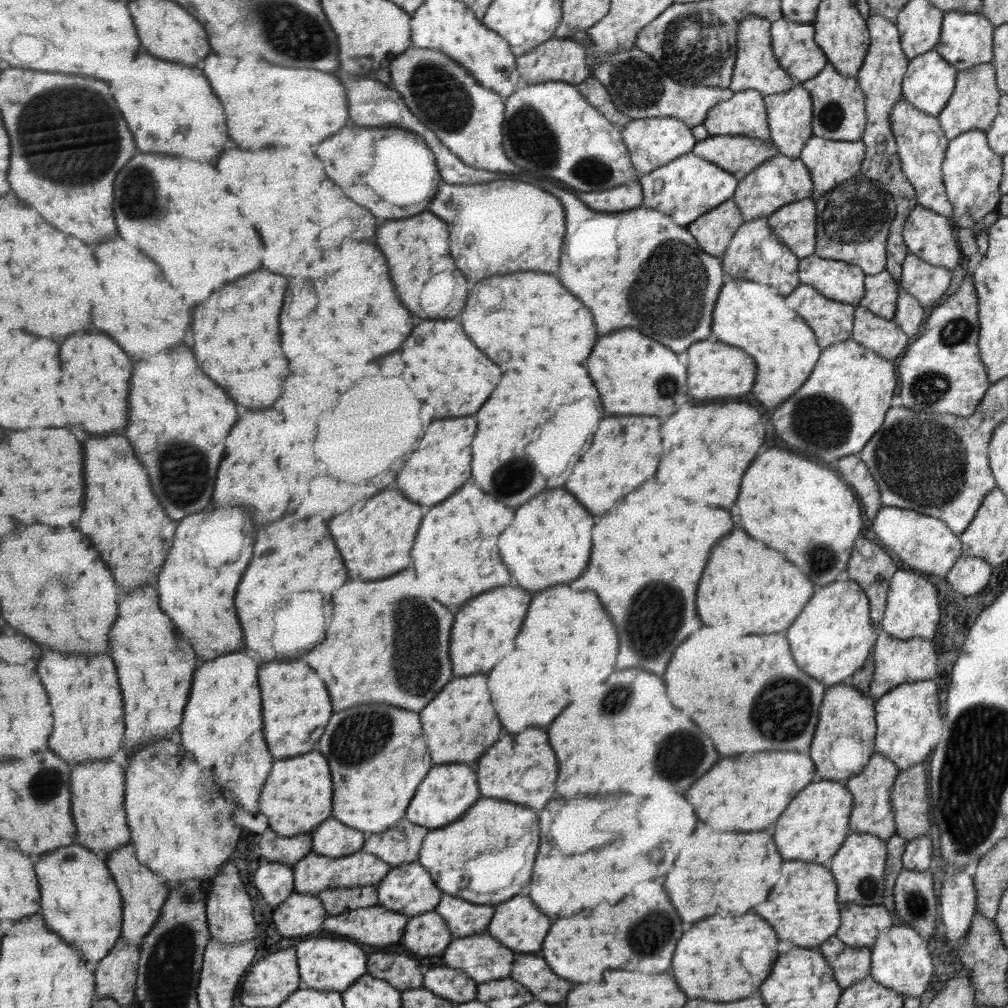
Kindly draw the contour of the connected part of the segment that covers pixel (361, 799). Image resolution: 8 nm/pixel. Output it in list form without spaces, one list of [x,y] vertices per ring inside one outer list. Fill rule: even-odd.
[[[389,704],[357,706],[335,714],[319,742],[319,752],[333,766],[333,816],[366,835],[383,833],[405,818],[419,784],[433,768],[433,754],[429,754],[419,712]],[[385,750],[391,752],[387,764],[405,766],[385,766]]]

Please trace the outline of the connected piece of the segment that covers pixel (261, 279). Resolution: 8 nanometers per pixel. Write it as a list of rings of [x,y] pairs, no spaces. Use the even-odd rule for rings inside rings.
[[[257,270],[247,274],[243,280],[245,302],[233,310],[219,310],[219,296],[209,298],[197,306],[193,318],[193,338],[195,354],[203,370],[217,380],[233,398],[249,408],[269,408],[277,402],[283,382],[289,376],[289,360],[281,350],[279,316],[283,308],[283,298],[289,286],[289,278],[273,274],[269,270]],[[253,382],[253,384],[241,384]]]

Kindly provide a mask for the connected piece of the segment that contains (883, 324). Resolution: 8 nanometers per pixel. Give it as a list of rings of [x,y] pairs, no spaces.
[[[856,305],[853,310],[851,339],[885,360],[904,352],[910,338],[891,320],[885,320]]]

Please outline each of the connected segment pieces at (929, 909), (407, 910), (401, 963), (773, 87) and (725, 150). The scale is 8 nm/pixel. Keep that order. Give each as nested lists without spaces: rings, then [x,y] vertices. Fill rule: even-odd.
[[[899,870],[892,886],[891,898],[899,925],[912,928],[926,940],[935,934],[935,906],[938,899],[933,893],[933,882],[929,870]]]
[[[418,861],[392,867],[377,887],[378,904],[409,917],[435,911],[444,897],[432,874]]]
[[[377,952],[369,958],[369,972],[377,978],[393,982],[402,993],[405,990],[421,988],[424,986],[424,969],[413,958],[405,954],[387,954],[387,952]]]
[[[757,15],[745,18],[741,22],[741,34],[737,34],[736,48],[737,70],[732,70],[731,82],[728,90],[737,93],[745,90],[757,90],[762,96],[767,94],[780,94],[793,86],[793,80],[786,75],[785,70],[777,59],[773,57],[769,34],[769,21]]]
[[[725,135],[710,136],[698,141],[691,152],[705,161],[716,163],[721,170],[728,171],[738,180],[778,153],[770,140],[759,142],[757,138]]]

